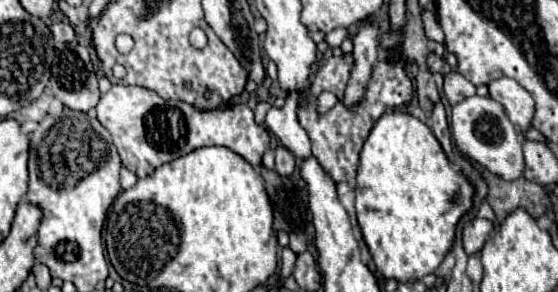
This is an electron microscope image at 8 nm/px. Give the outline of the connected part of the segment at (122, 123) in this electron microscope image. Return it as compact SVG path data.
M112 85L112 89L102 95L96 111L98 121L112 135L122 165L138 177L146 177L156 167L206 145L224 145L242 155L250 165L258 167L270 145L268 129L254 121L254 113L248 105L198 111L182 101L166 101L146 87Z

